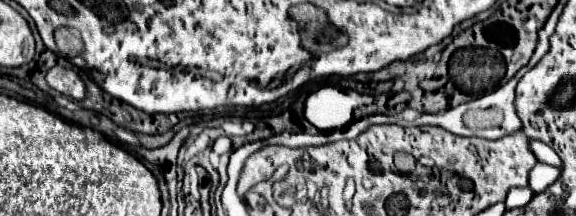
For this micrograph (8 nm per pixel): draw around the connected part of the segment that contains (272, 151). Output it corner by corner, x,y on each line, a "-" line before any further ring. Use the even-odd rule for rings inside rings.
265,146
261,150
257,150
255,154
251,154
241,170
241,178
239,178
239,188
247,188
245,194
261,180
267,180
271,176
271,172
275,168
279,168
281,164
287,164
293,160
293,154
289,148
285,146

